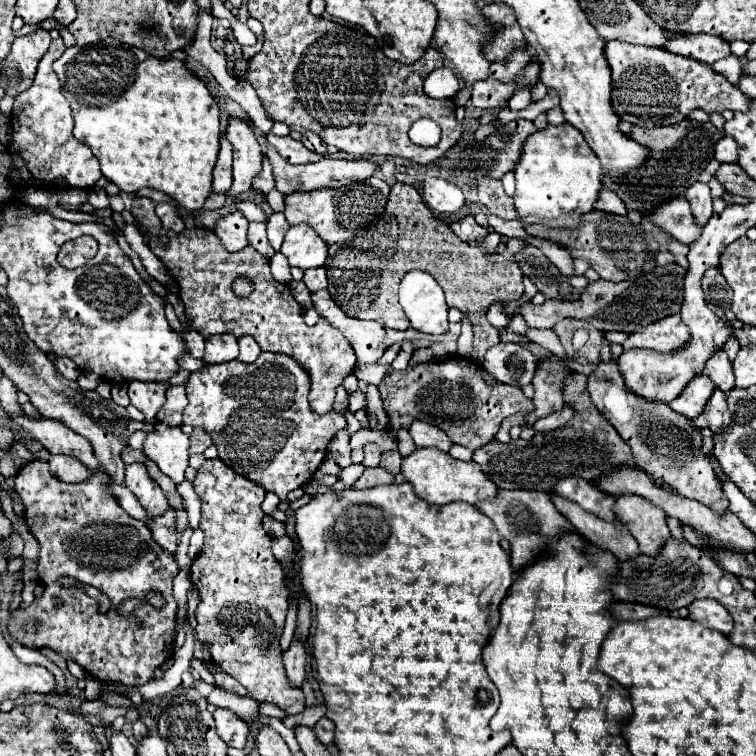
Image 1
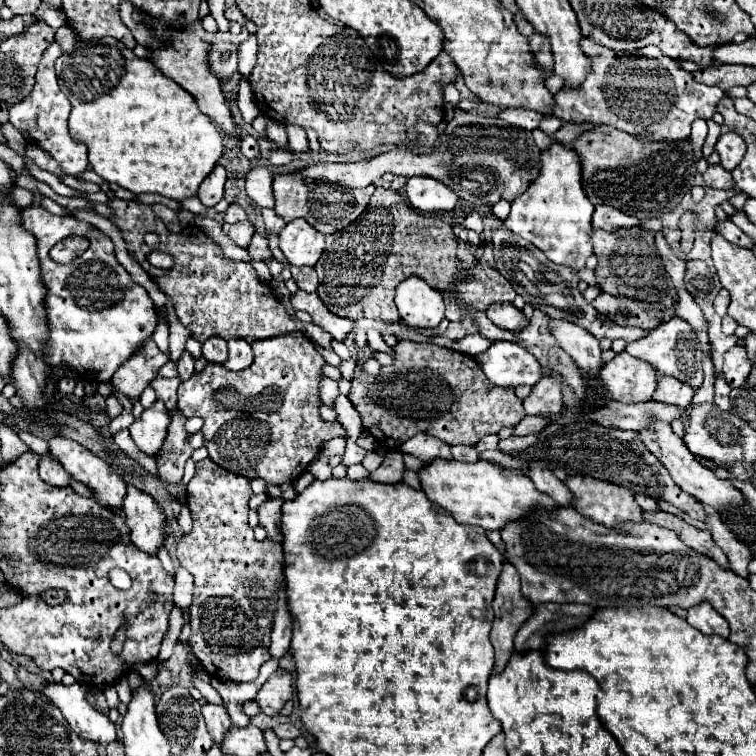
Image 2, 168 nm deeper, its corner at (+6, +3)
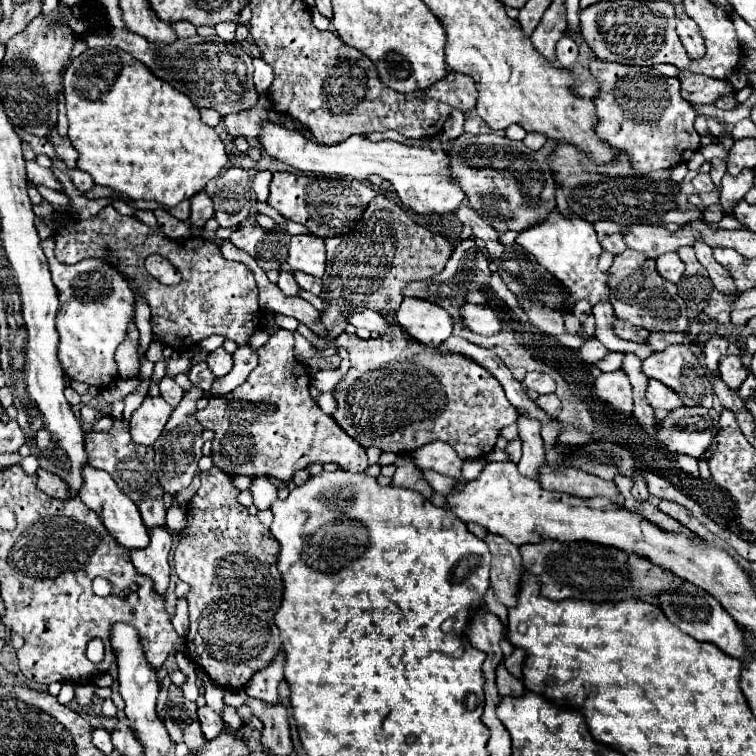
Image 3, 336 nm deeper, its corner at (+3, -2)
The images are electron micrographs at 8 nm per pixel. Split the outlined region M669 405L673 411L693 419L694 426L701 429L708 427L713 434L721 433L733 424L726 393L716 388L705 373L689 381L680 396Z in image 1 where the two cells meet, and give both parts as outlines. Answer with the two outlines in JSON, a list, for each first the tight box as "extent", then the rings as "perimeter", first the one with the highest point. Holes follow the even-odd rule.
[{"extent":[669,373,716,419],"perimeter":[[[705,373],[696,376],[689,381],[688,386],[684,388],[680,396],[669,403],[670,408],[679,414],[694,419],[700,416],[704,407],[708,404],[709,397],[714,393],[716,384]]]},{"extent":[693,388,733,434],"perimeter":[[[718,388],[709,397],[708,404],[705,405],[703,413],[693,419],[694,426],[698,428],[710,428],[713,434],[721,433],[733,424],[731,414],[726,400],[726,393],[722,393]]]}]

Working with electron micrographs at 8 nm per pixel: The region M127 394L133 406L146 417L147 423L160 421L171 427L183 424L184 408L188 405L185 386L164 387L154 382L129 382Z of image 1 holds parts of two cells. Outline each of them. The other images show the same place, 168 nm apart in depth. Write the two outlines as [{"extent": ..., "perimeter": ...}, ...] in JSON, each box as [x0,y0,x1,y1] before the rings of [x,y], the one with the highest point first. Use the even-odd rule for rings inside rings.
[{"extent":[127,382,167,423],"perimeter":[[[129,382],[127,386],[127,394],[129,397],[129,400],[133,406],[138,408],[140,412],[146,417],[147,423],[155,423],[157,421],[157,415],[159,410],[162,409],[162,407],[165,404],[165,392],[167,387],[164,387],[163,384],[154,383],[154,382]]]},{"extent":[157,386,188,427],"perimeter":[[[170,386],[165,392],[165,404],[157,415],[157,421],[171,427],[183,424],[184,408],[188,405],[185,386]]]}]

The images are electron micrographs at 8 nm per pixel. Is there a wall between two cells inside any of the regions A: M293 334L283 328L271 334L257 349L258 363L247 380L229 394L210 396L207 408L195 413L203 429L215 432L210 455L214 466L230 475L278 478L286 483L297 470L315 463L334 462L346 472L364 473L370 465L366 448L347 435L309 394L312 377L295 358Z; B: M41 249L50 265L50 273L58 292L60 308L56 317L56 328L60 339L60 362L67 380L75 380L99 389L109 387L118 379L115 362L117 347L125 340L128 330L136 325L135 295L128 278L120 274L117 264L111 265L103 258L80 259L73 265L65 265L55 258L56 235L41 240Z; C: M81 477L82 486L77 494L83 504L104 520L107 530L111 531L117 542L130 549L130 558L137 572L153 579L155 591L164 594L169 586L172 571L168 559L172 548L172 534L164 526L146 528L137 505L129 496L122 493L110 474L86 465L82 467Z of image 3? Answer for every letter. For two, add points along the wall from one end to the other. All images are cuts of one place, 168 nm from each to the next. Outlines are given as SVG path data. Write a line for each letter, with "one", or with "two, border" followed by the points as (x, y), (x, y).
A: one
B: one
C: two, border (147, 528), (148, 544), (143, 547), (132, 547), (130, 549)

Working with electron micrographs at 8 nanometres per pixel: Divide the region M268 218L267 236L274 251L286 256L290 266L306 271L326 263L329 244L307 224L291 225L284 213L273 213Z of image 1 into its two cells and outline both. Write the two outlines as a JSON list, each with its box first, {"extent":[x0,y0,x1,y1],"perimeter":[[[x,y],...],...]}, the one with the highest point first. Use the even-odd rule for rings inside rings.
[{"extent":[267,213,290,251],"perimeter":[[[273,213],[268,218],[267,236],[274,251],[280,251],[281,244],[283,242],[284,235],[288,229],[290,229],[290,223],[286,220],[284,213]]]},{"extent":[280,224,329,271],"perimeter":[[[307,224],[290,225],[284,235],[280,251],[286,256],[290,266],[306,271],[326,263],[329,244]]]}]

